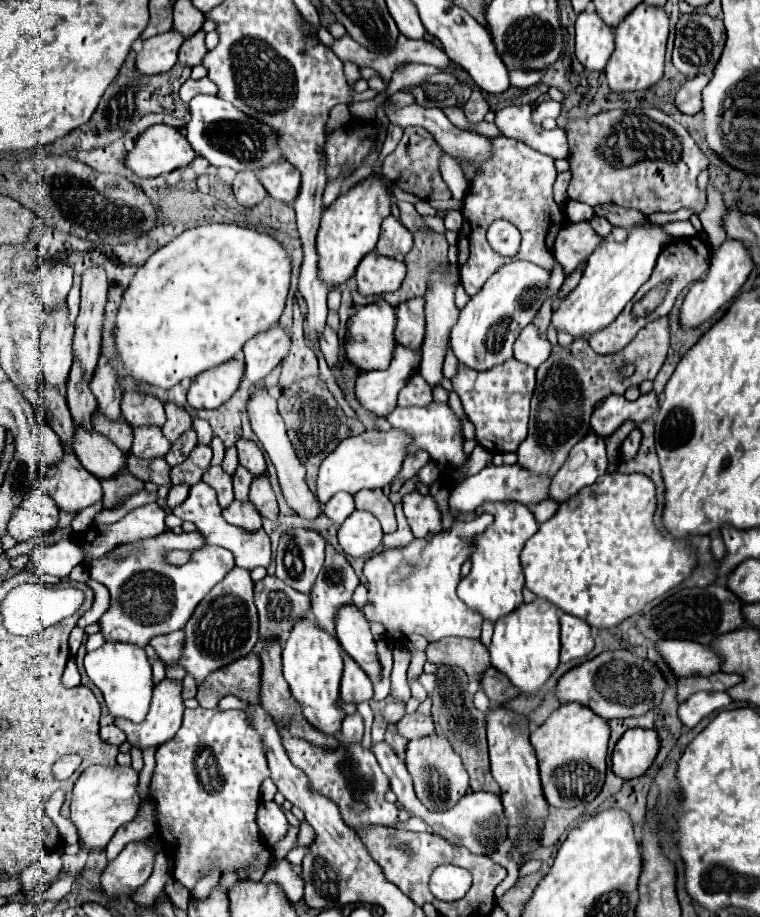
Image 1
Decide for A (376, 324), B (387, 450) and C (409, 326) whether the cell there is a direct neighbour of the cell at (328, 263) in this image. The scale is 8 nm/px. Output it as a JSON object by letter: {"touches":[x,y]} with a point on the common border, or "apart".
{"A":"apart","B":"apart","C":"apart"}

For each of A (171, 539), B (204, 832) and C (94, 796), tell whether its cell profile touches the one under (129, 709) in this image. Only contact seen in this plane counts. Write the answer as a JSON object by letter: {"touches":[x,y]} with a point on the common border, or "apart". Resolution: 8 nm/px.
{"A":{"touches":[125,643]},"B":"apart","C":"apart"}

